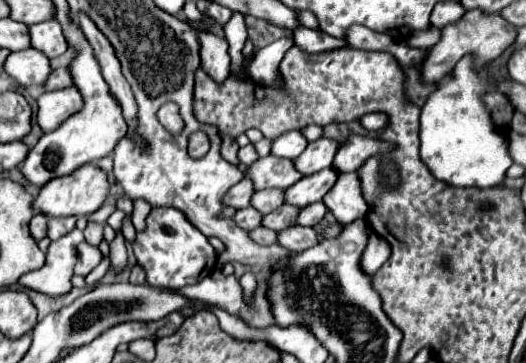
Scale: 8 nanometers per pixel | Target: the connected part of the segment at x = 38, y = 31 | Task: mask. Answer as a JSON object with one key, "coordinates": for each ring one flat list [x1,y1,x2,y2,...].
{"coordinates":[[54,20,30,24,28,34,30,34,30,46,40,50,42,54,46,54,48,58,56,58,56,56,64,54,68,48,64,34,62,34,58,22,54,22]]}

